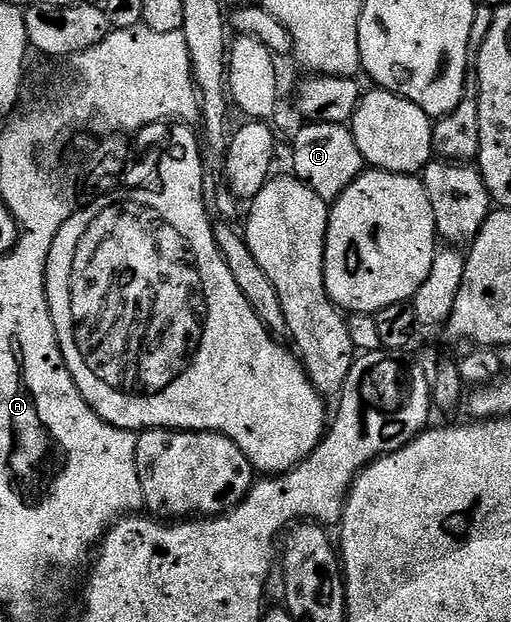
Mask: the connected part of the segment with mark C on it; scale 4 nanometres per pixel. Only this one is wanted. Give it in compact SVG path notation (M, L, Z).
M312 122L302 124L294 134L294 167L292 173L316 196L320 196L327 204L333 204L364 173L364 163L360 148L356 148L354 133L349 125L324 124Z

